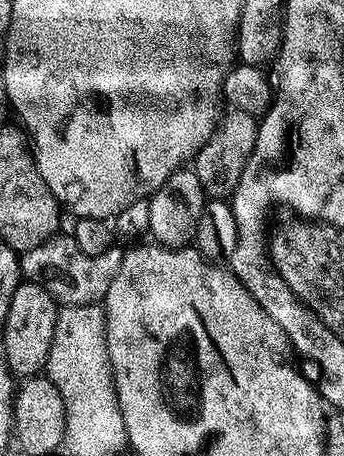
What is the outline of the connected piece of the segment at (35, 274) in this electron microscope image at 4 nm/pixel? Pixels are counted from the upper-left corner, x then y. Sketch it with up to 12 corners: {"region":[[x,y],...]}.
{"region":[[56,233],[21,255],[21,275],[56,304],[102,304],[124,248],[81,253]]}

